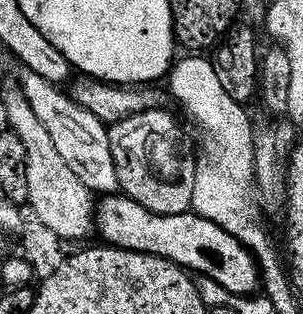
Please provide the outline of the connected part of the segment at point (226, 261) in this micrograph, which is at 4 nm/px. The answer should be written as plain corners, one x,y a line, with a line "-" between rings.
106,194
96,204
96,232
106,239
103,241
107,245
127,248
133,252
147,252
153,256
163,256
191,273
220,282
220,286
235,294
253,293
260,284
258,263
254,261
251,252
232,234
228,234
228,230
220,230
216,222
208,222
208,218
198,216
193,210
180,214
152,214
152,210
144,210
144,206
140,206
140,202
136,202
131,196

